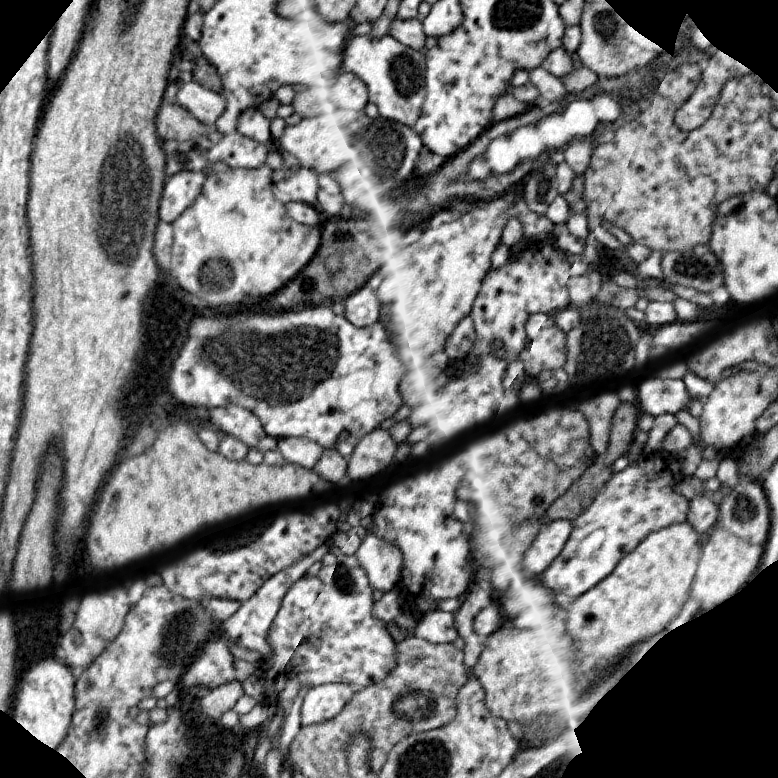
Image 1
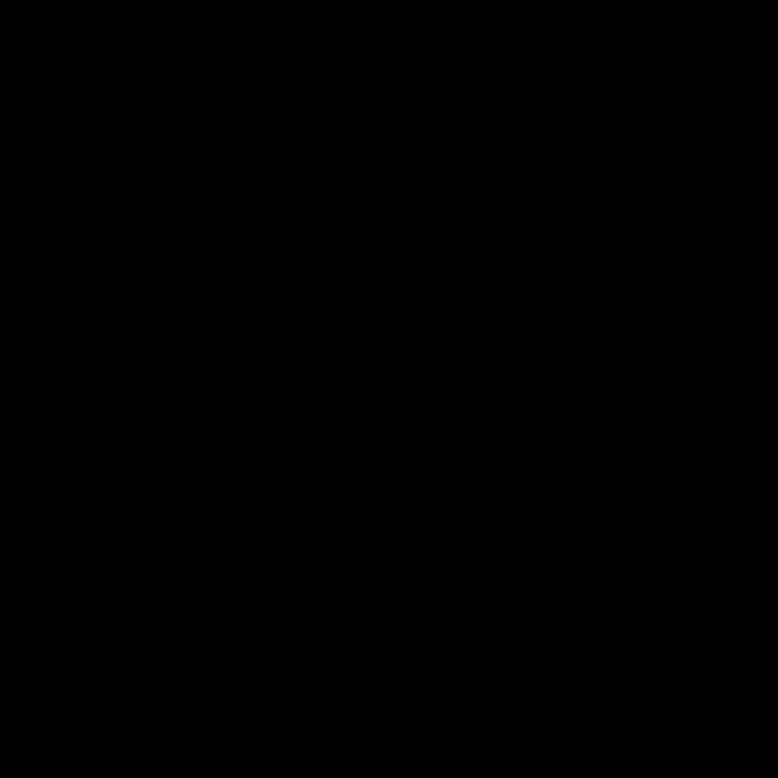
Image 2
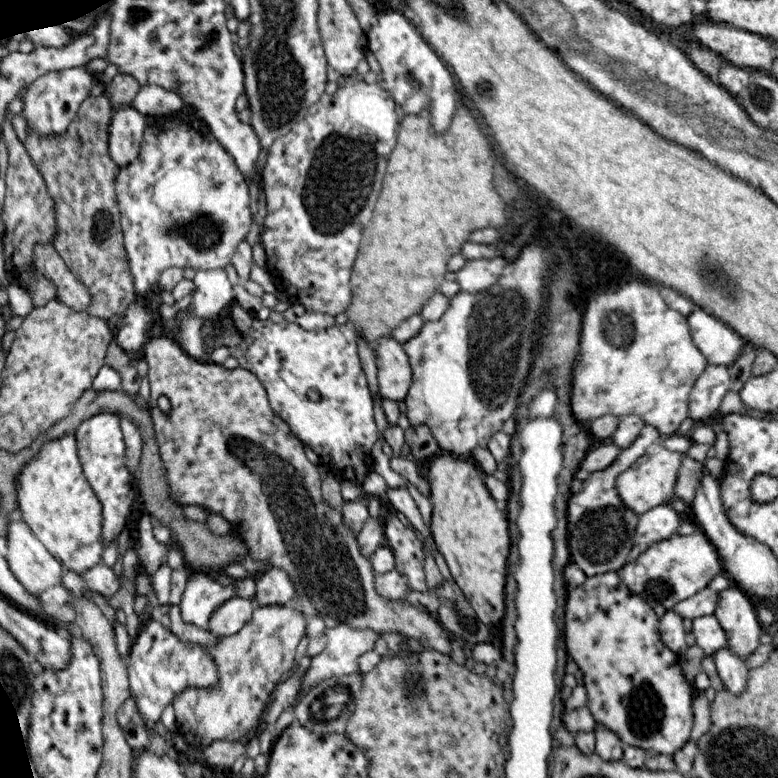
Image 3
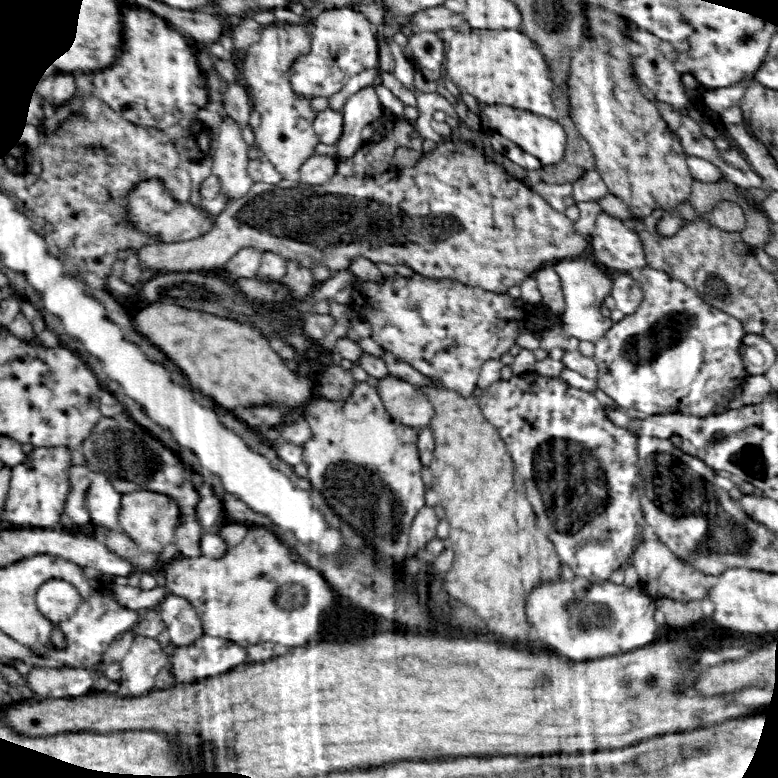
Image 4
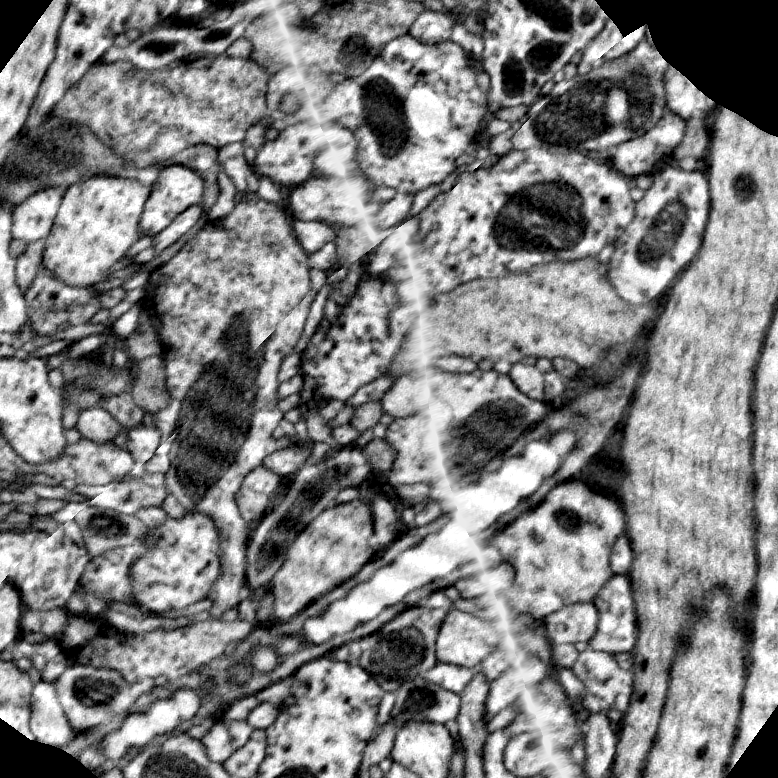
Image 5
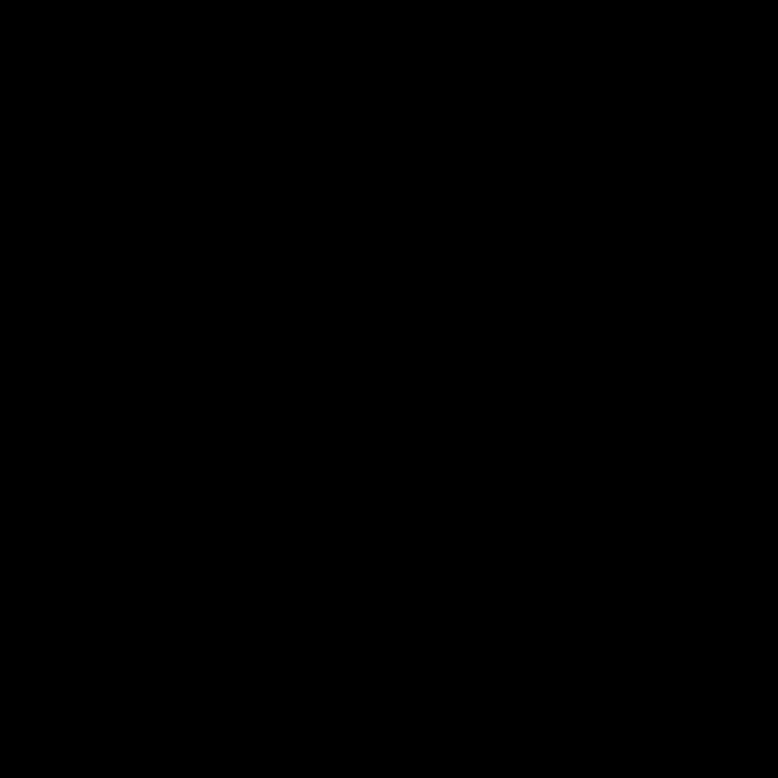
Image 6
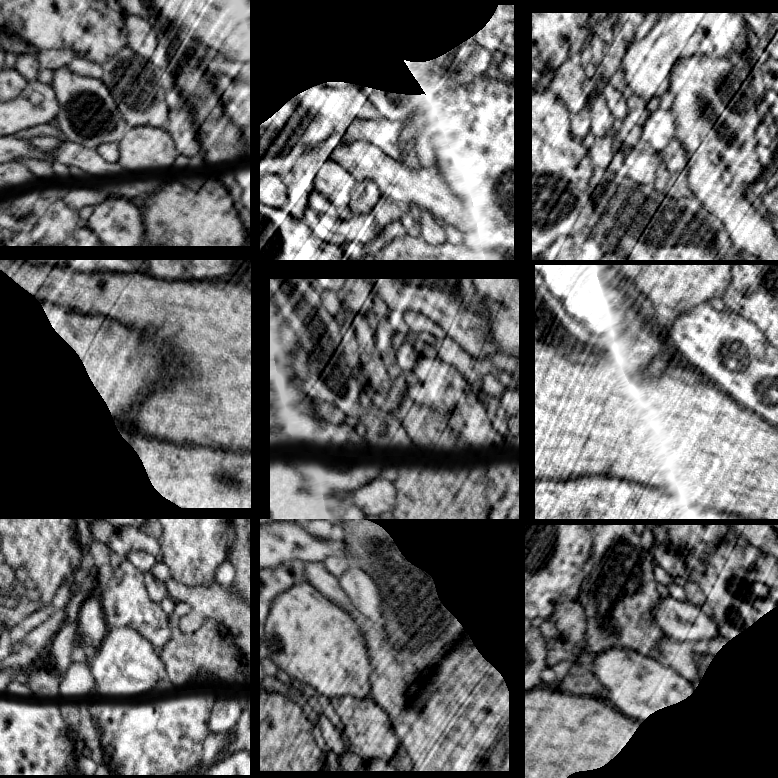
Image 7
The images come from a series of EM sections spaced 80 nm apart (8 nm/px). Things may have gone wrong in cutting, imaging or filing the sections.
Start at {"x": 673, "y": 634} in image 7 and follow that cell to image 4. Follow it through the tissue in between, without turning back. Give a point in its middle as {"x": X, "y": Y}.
{"x": 768, "y": 513}

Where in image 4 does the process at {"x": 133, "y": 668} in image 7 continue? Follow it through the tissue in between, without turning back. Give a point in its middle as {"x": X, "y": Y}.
{"x": 626, "y": 290}

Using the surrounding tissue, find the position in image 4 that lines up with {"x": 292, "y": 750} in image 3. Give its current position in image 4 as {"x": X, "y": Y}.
{"x": 192, "y": 89}

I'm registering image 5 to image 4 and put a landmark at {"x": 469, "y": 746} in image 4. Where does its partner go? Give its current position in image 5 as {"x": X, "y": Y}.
{"x": 746, "y": 384}

